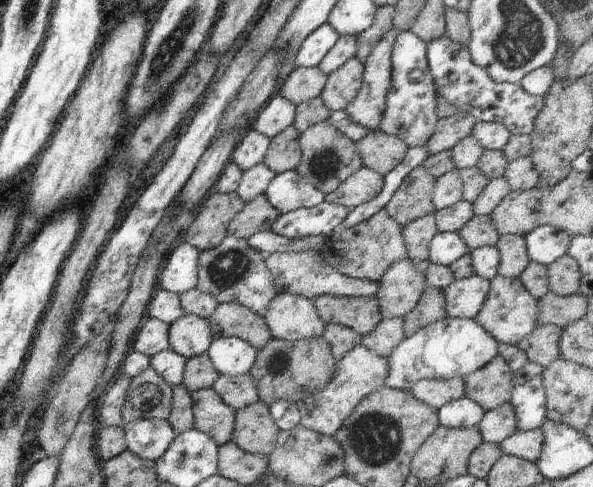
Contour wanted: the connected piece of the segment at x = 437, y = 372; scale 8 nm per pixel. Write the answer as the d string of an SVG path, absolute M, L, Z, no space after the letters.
M446 317L421 328L416 334L405 338L387 357L388 376L384 387L409 392L410 388L422 379L463 378L486 366L498 354L498 342L494 340L475 319L455 319Z

